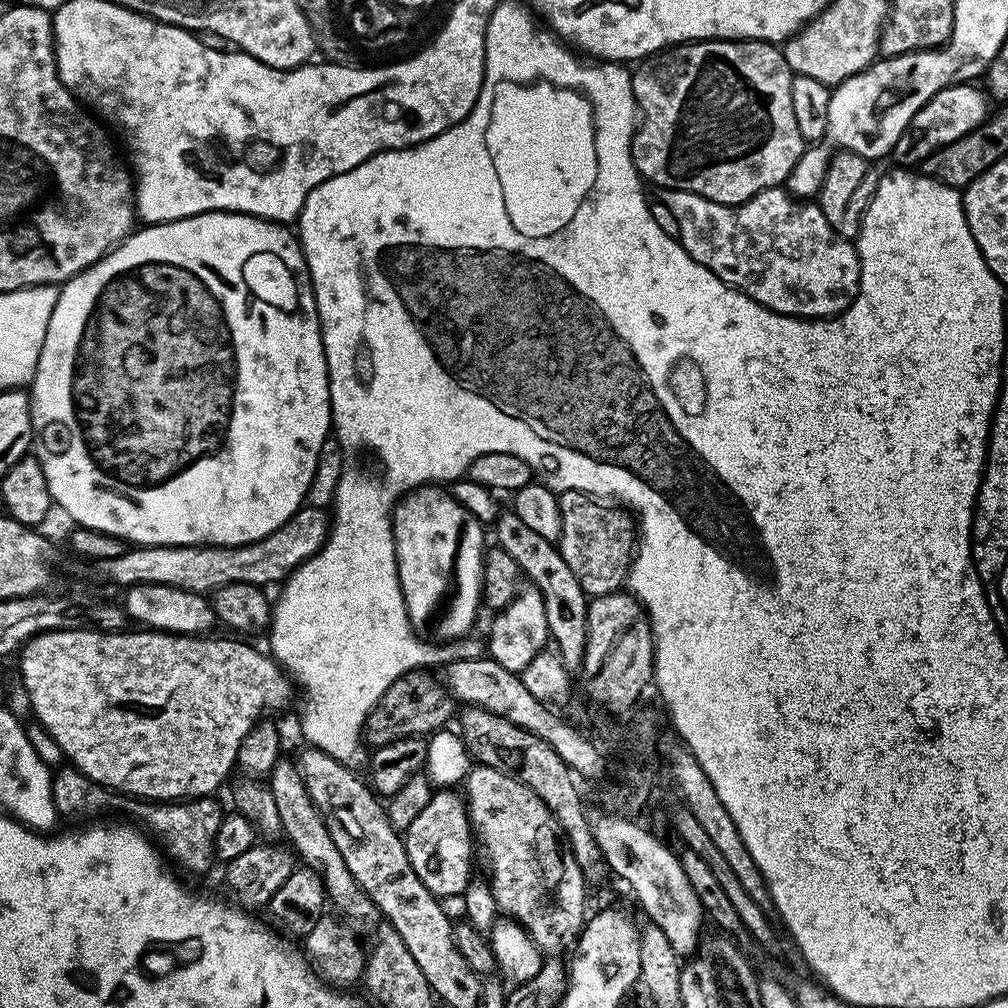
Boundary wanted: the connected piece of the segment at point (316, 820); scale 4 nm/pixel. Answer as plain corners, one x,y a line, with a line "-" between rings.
281,758
273,766
266,783
274,794
274,803
278,805
278,818
283,835
288,835
291,849
299,856
307,867
320,873
324,880
324,890
327,899
337,908
335,911
341,917
349,916
352,920
364,920
367,916
377,915
376,906
372,903
346,866
342,862
342,854
338,854
338,846
334,846
334,838
330,838
327,819
316,803
310,798
310,794
304,785
304,775
300,772
295,759

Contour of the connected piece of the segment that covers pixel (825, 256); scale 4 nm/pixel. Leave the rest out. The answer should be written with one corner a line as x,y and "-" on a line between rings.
787,187
767,188
758,194
751,196
745,204
719,204
710,198
702,198
693,192
678,190
677,188
665,188
659,193
659,203
662,203
670,209
670,214
678,222
679,241
684,245
684,249
706,270
710,270
718,278
722,278
724,284
729,284
732,288
737,288
740,292
746,293
754,302
769,308
771,312
777,312
783,316
797,316
800,320
827,320
829,316
838,316
845,312
854,302
854,298
860,292
860,256
856,253
856,245
851,239
834,230
830,222
826,222
826,214
822,214
819,203
805,202
797,198
788,191

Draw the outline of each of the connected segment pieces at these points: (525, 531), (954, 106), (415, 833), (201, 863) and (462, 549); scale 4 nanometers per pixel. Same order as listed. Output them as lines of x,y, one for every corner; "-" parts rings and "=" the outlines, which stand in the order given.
511,510
501,511
494,525
496,531
495,543
514,562
518,562
521,573
528,576
531,583
542,594
542,602
546,606
546,622
548,623
549,637
569,670
579,669
583,665
586,638
588,637
588,597
581,588
581,584
574,577
574,572
562,558
559,547
553,541
542,538
518,514
=
961,82
951,84
949,88
943,88
941,92
934,94
934,98
930,98
930,102
926,102
926,106
922,106
922,110
914,114
914,118
910,118
906,130
902,130
890,153
891,159
896,159
900,166
923,165
931,152
970,134
970,130
983,124
990,115
989,97
983,87
980,89
976,86
972,82
=
436,790
423,807
422,812
403,833
406,854
414,874
422,878
426,890
437,898
444,896
463,897
469,881
473,879
472,848
474,833
468,821
468,805
461,793
456,790
=
202,796
185,798
179,802
132,802
128,812
137,825
143,826
155,837
163,855
171,863
173,860
174,863
181,864
188,872
204,872
214,864
218,826
222,826
226,815
216,798
=
421,486
412,489
410,492
404,493
396,502
396,507
392,509
392,540
396,544
396,565
398,566
398,578
400,579
400,589
404,595
406,602
406,610
408,611
408,620
412,623
413,629
417,633
425,634
429,632
433,636
431,639
436,642
444,642
440,640
456,640
459,636
464,636
472,628
472,623
476,620
476,615
482,609
482,593
484,591
484,554
486,551
486,543
484,544
485,525
481,524
478,518
474,518
474,514
470,514
470,510
466,510
457,502
451,491
444,492
440,486

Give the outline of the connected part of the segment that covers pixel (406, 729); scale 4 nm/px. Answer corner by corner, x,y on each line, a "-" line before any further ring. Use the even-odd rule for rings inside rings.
431,671
408,672
402,678
398,678
398,682
394,682
390,690
386,690
386,694
382,694
382,698
376,703
364,724
363,735
373,749
407,736
428,738
433,732
441,731
447,725
444,723
451,718
454,707
452,695
437,677
435,680
428,672

